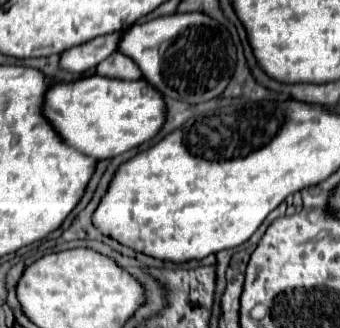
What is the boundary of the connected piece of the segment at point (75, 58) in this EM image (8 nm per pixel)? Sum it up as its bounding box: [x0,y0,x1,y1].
[60,31,124,73]

